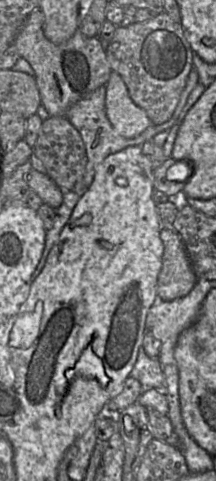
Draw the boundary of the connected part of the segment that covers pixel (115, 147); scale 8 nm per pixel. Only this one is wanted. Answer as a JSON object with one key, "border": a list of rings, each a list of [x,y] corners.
{"border":[[[192,67],[186,81],[186,85],[180,95],[179,102],[175,108],[175,111],[171,118],[161,124],[154,125],[151,124],[145,131],[143,131],[139,136],[131,139],[124,138],[120,136],[112,127],[105,109],[105,98],[106,98],[106,87],[101,86],[98,89],[94,90],[90,93],[86,98],[76,102],[72,106],[69,107],[67,112],[65,113],[65,118],[73,125],[73,127],[79,132],[86,149],[87,156],[87,164],[83,176],[83,183],[85,185],[86,190],[91,186],[96,170],[98,166],[104,161],[104,159],[114,154],[118,151],[121,151],[128,146],[139,145],[142,146],[146,141],[151,140],[156,134],[171,129],[175,123],[177,122],[181,111],[183,110],[187,99],[195,87],[195,85],[199,82],[198,72]]]}

